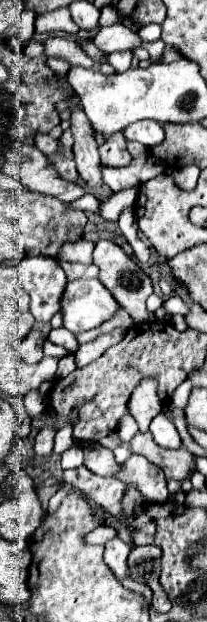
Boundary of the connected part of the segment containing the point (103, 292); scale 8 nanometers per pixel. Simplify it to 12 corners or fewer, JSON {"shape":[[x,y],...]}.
{"shape":[[98,278],[68,282],[62,326],[74,334],[120,308]]}

